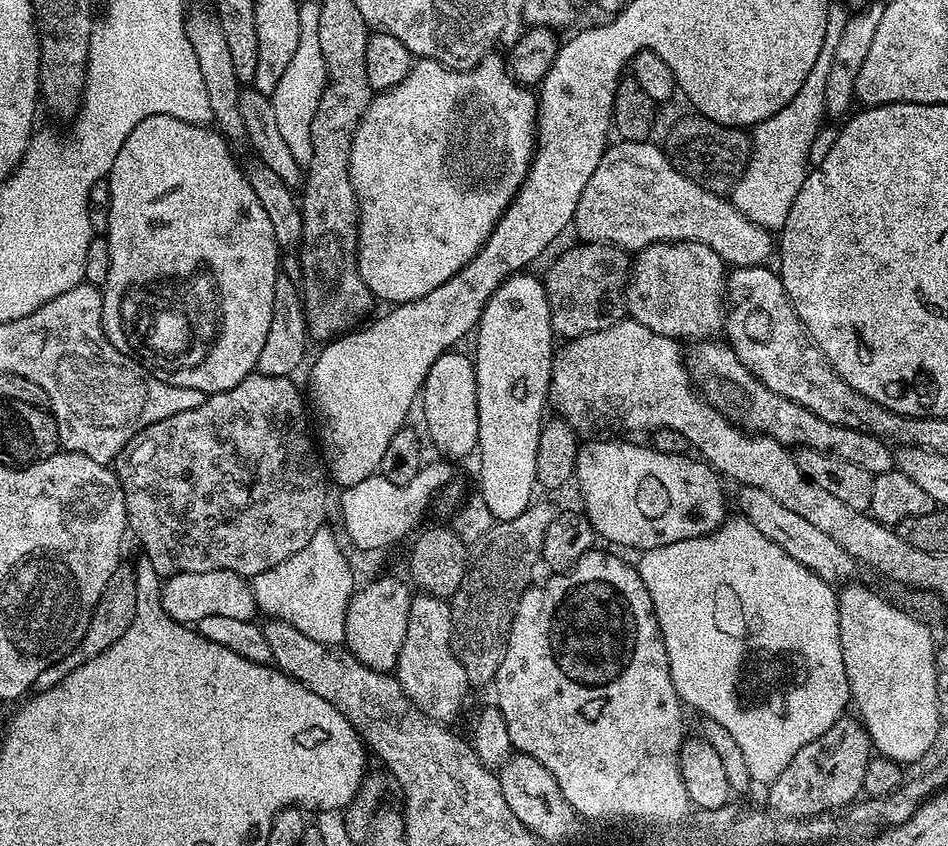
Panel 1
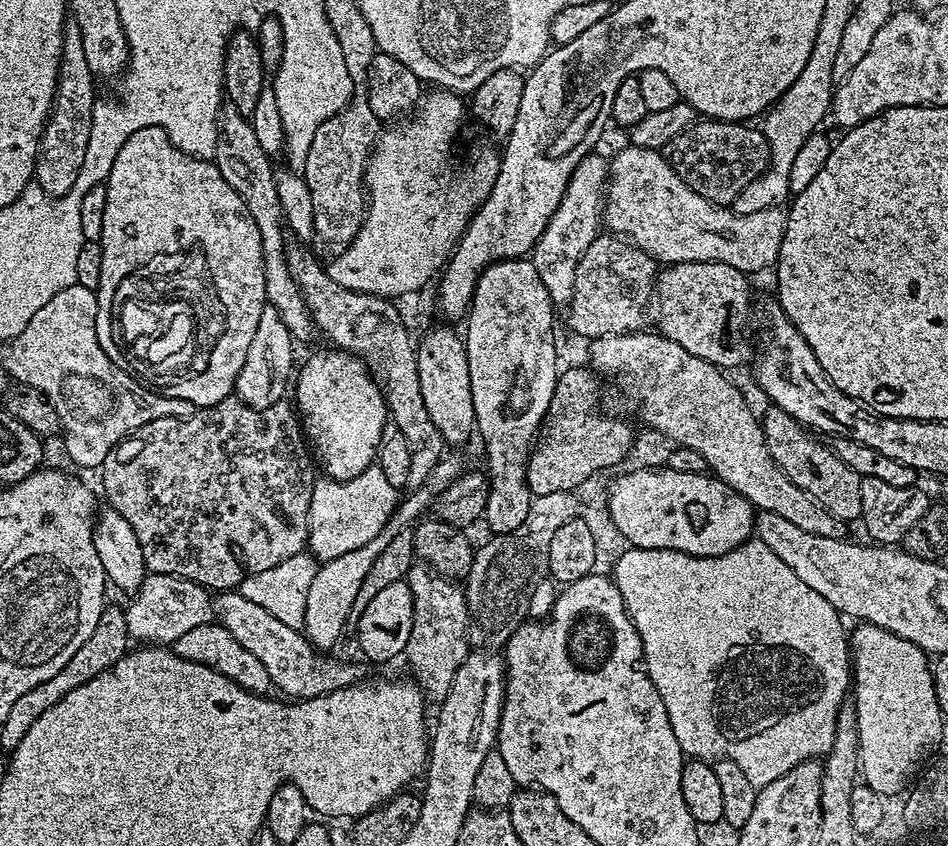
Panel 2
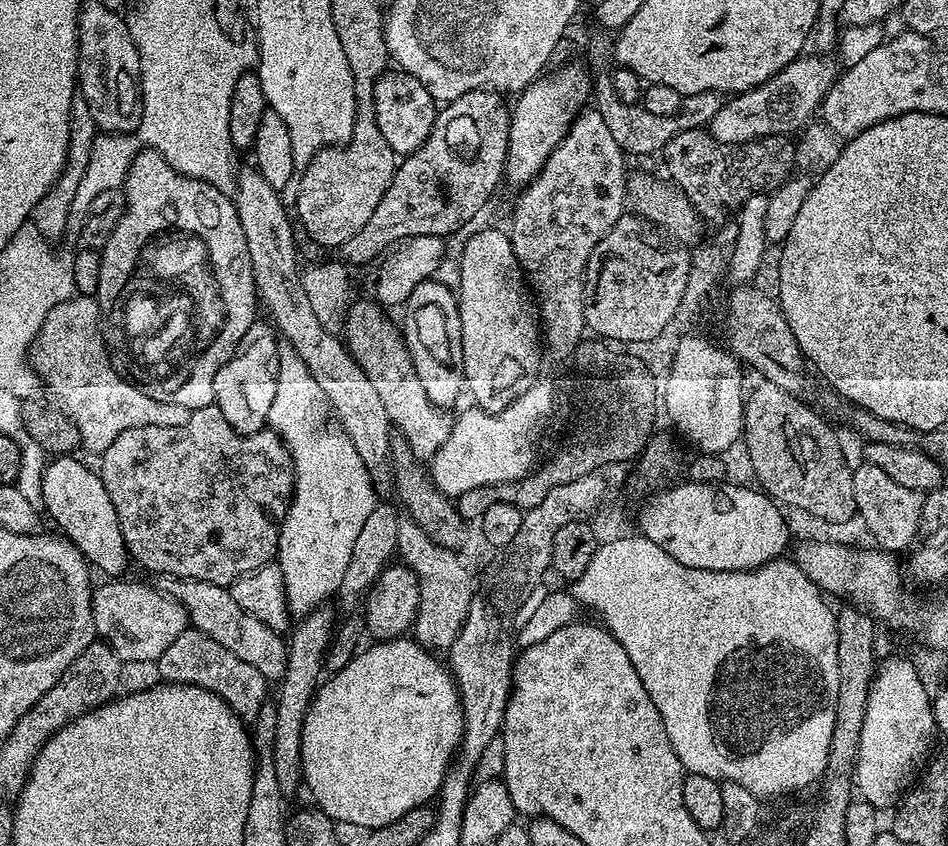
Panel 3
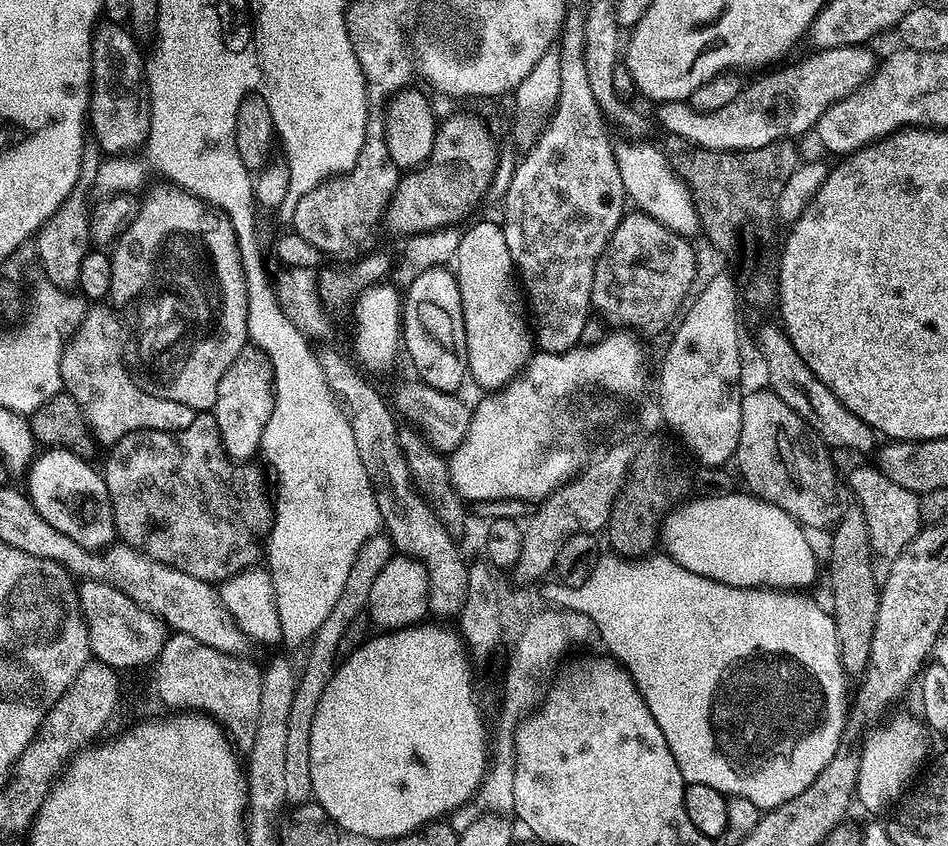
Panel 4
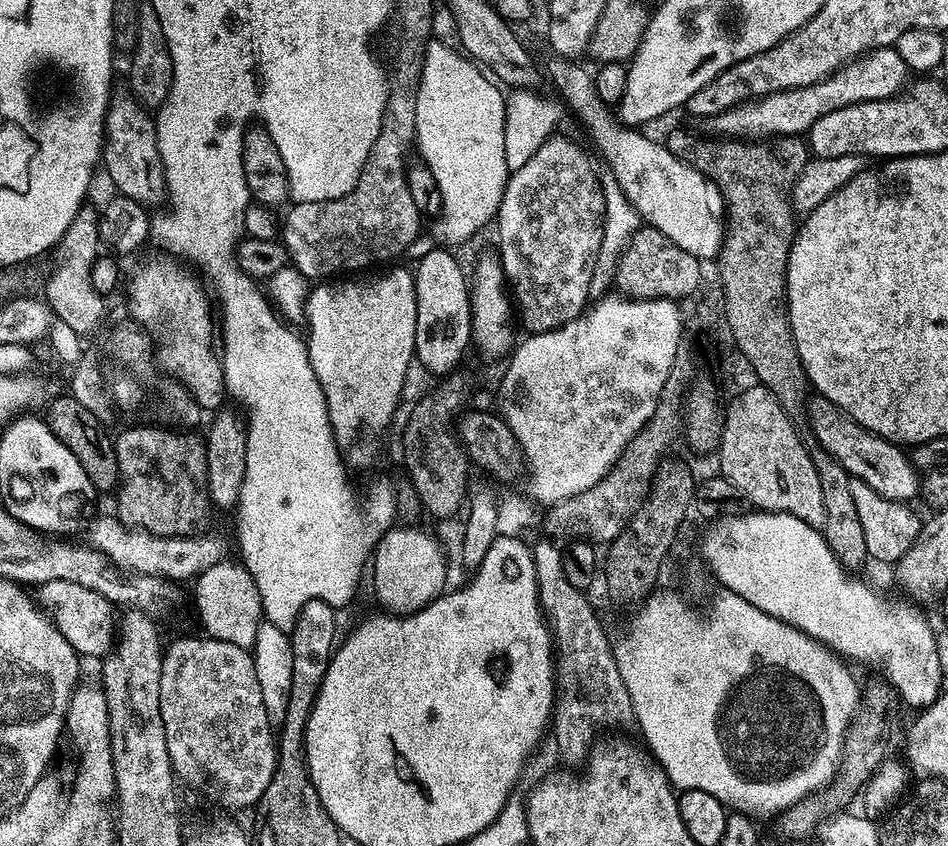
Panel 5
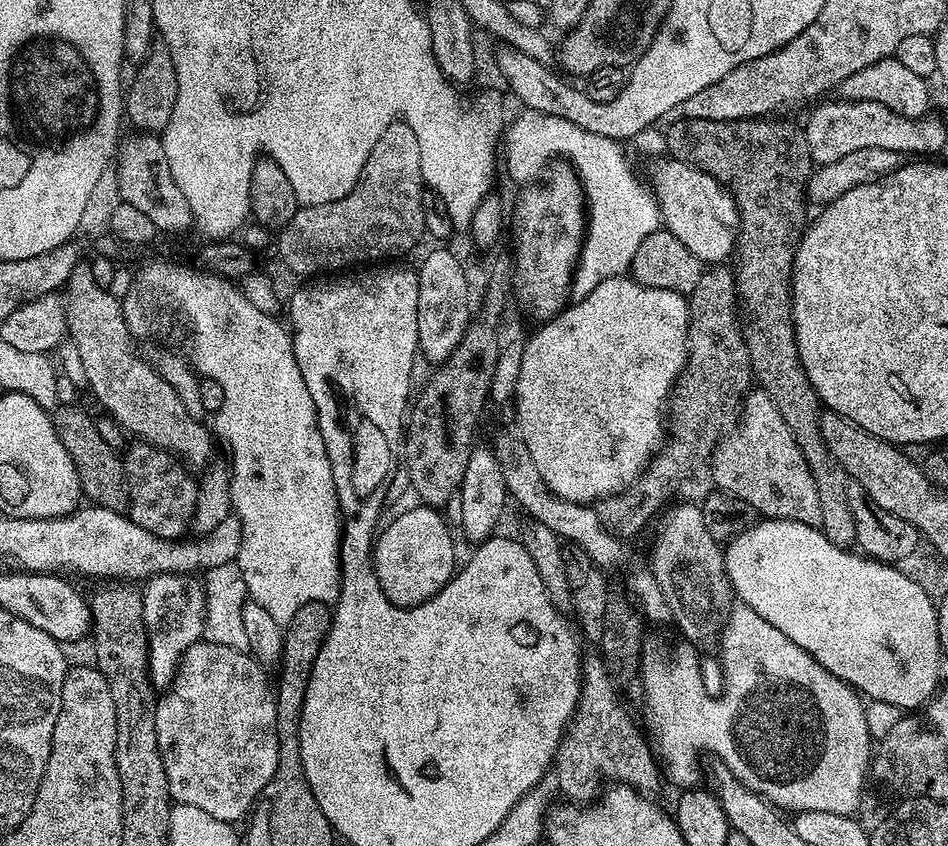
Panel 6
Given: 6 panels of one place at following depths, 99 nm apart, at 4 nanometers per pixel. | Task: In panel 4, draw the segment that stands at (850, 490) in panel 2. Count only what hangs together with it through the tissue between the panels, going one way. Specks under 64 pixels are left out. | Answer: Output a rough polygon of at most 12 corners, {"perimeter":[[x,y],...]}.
{"perimeter":[[776,391],[743,393],[734,468],[805,529],[842,511],[824,439]]}

